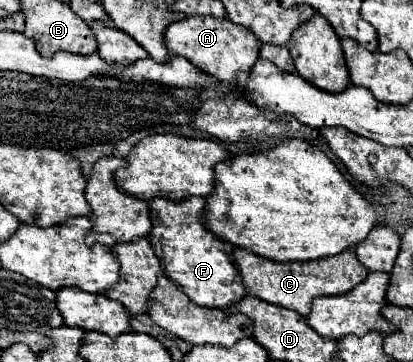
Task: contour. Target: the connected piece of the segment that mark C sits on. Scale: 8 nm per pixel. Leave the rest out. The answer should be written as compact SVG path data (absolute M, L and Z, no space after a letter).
M233 248L233 260L235 266L239 268L247 294L253 294L269 304L295 310L301 316L309 314L313 298L347 294L369 274L369 270L357 260L355 252L351 250L339 252L337 256L313 260L313 262L271 262L263 256L247 252L245 248Z

